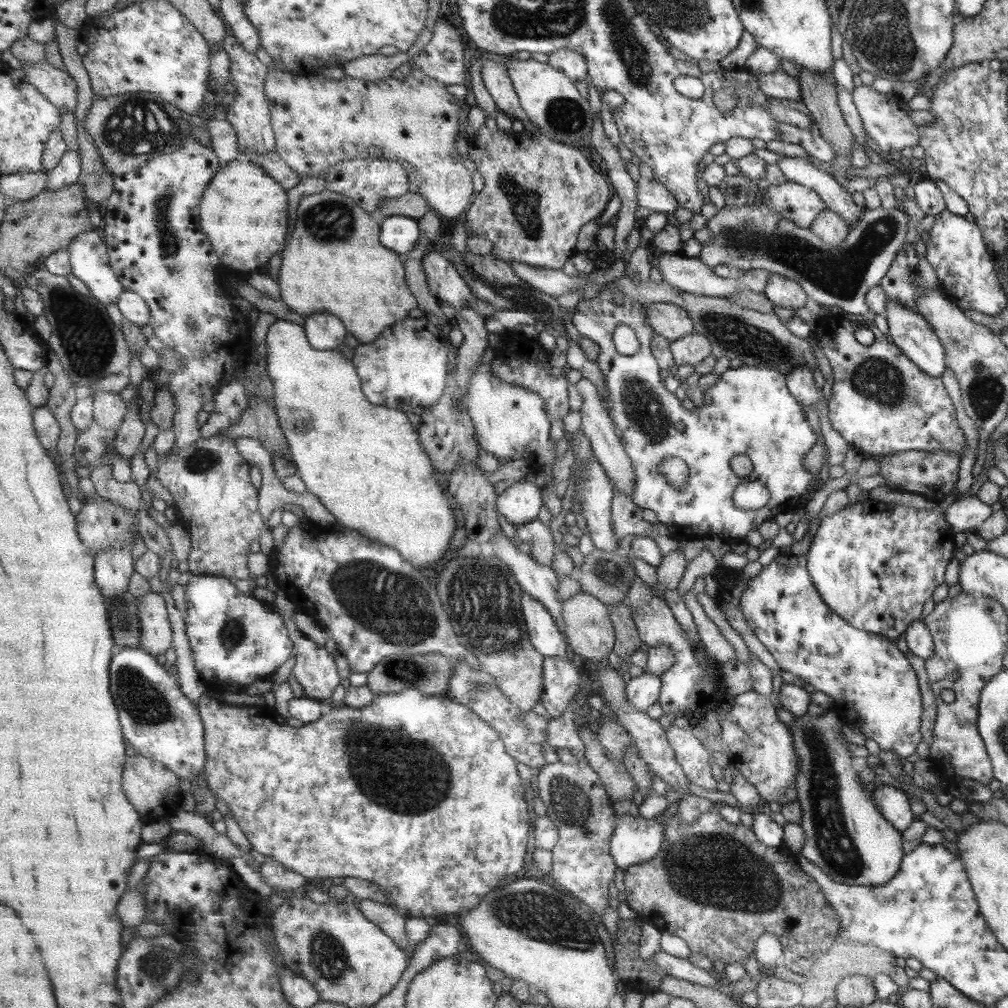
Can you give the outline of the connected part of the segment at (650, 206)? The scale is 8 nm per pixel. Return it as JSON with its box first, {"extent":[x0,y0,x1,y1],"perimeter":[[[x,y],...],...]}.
{"extent":[636,176,679,216],"perimeter":[[[639,176],[636,184],[637,209],[648,212],[660,212],[671,216],[677,208],[679,201],[664,186],[651,178]]]}

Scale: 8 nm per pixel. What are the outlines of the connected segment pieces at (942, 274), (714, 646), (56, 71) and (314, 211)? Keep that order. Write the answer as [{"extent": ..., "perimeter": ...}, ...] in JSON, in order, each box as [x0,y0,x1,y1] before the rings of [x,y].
[{"extent":[926,209,1006,316],"perimeter":[[[943,209],[929,229],[926,260],[935,271],[943,295],[963,313],[975,310],[987,316],[999,316],[1006,308],[1006,294],[1000,286],[995,264],[989,260],[984,237],[975,224]]]},{"extent":[681,591,735,664],"perimeter":[[[687,591],[681,598],[692,616],[697,635],[701,639],[708,658],[716,664],[731,660],[735,657],[734,650],[720,635],[713,622],[703,613],[701,606],[695,599],[695,595],[695,592]]]},{"extent":[22,62,79,113],"perimeter":[[[22,62],[28,80],[47,97],[58,109],[74,113],[79,106],[79,92],[76,81],[66,69],[55,68],[49,62],[34,64]]]},{"extent":[279,189,419,344],"perimeter":[[[325,189],[301,199],[295,231],[283,250],[279,269],[281,299],[296,313],[337,315],[360,344],[373,342],[397,321],[409,316],[409,310],[419,307],[406,278],[403,257],[381,242],[382,223],[377,215],[363,210],[352,198]]]}]

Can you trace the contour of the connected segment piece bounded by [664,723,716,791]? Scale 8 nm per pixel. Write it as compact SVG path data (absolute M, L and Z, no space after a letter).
M671 723L664 733L685 779L705 790L716 790L716 782L711 777L708 751L691 730L678 728Z

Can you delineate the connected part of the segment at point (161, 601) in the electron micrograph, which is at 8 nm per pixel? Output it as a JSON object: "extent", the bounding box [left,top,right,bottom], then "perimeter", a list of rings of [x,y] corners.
{"extent":[137,592,174,657],"perimeter":[[[150,592],[137,600],[140,630],[143,633],[141,647],[155,657],[161,656],[174,644],[166,598],[161,593]]]}

